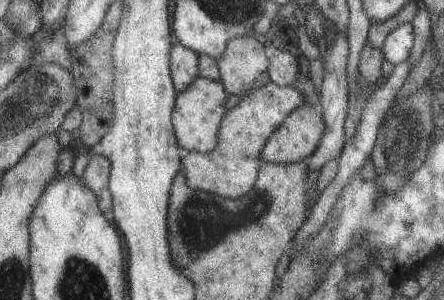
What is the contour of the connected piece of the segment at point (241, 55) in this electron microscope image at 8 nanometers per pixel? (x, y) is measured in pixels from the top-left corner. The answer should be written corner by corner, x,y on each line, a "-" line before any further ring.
248,35
248,37
238,37
238,39
232,39
230,43
226,43
226,49
218,61
212,61
210,57
200,55
198,57
198,77
214,81
214,83
220,81
220,85
228,97
234,95
234,97
244,99
252,91
258,77
262,73
266,73
266,65
268,65
268,59
264,55
264,45
260,45
256,41
256,37

